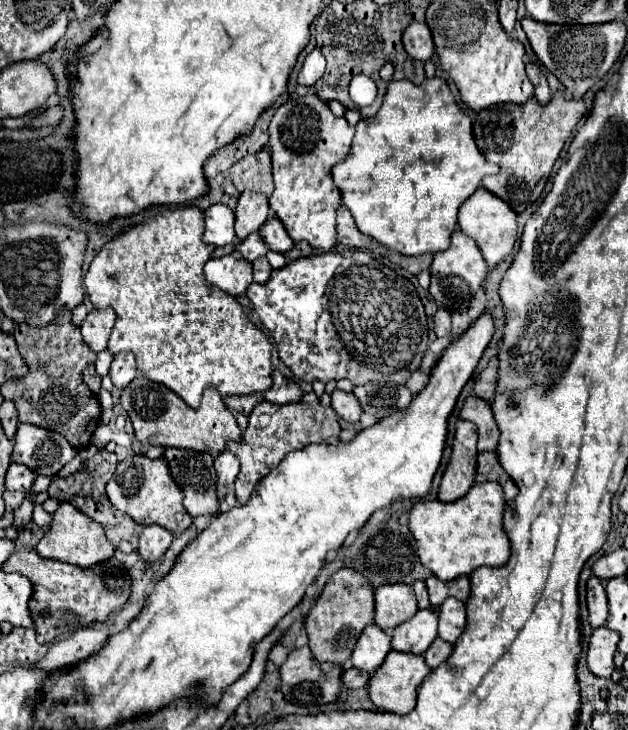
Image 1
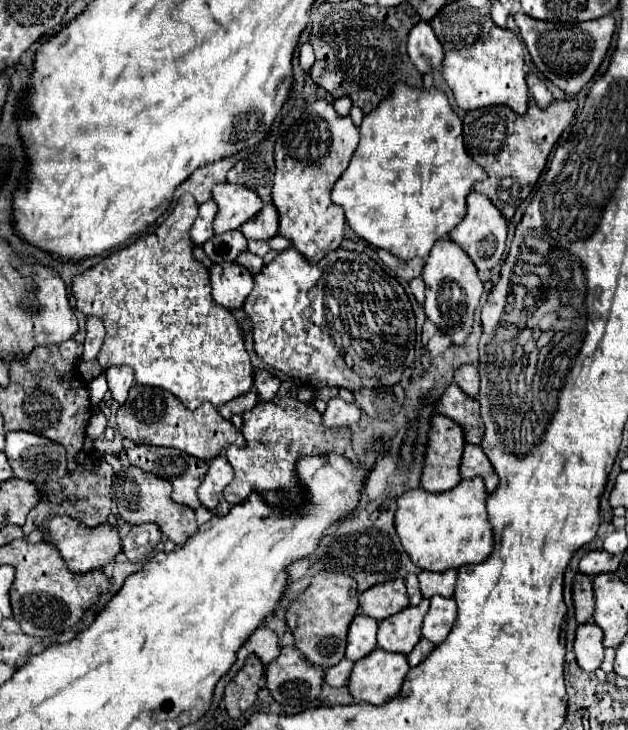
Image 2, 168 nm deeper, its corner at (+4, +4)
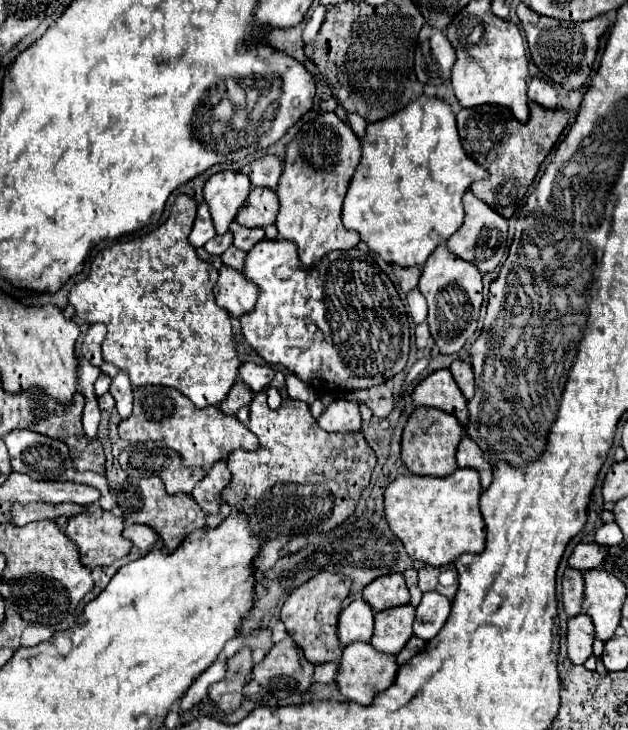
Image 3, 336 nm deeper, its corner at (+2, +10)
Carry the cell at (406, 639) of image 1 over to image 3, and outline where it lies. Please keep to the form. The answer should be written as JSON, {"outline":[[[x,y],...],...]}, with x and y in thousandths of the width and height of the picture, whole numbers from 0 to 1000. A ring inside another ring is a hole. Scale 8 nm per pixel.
{"outline":[[[643,827],[634,833],[621,833],[611,838],[596,841],[596,871],[589,882],[618,896],[634,896],[640,885],[646,885],[650,874],[659,868],[656,866],[656,852],[659,852],[662,833],[656,827]]]}

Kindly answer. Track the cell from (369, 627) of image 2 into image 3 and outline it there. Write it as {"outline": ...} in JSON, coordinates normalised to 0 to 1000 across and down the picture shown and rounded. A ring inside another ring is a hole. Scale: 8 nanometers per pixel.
{"outline":[[[561,822],[538,847],[538,874],[545,885],[554,885],[557,879],[589,879],[596,866],[596,836],[576,822]]]}

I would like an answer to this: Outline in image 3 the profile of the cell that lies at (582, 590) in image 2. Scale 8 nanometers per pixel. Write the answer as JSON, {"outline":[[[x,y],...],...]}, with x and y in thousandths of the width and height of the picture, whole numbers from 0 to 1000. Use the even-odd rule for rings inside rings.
{"outline":[[[904,778],[895,792],[895,822],[898,822],[898,836],[904,844],[920,844],[927,838],[927,784]]]}

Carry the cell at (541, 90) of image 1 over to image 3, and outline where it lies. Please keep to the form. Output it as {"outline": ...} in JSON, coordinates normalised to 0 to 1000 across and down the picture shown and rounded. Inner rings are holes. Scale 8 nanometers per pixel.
{"outline":[[[844,107],[841,115],[841,134],[866,148],[889,148],[889,132],[876,112],[866,107]]]}

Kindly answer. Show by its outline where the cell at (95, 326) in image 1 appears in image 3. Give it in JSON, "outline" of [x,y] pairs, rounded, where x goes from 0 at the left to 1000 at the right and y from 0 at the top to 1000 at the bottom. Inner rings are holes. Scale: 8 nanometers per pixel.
{"outline":[[[153,441],[153,444],[143,447],[143,452],[140,452],[140,458],[137,458],[137,463],[134,463],[131,474],[127,474],[131,488],[143,499],[150,499],[150,501],[159,501],[166,496],[162,493],[162,485],[159,485],[159,474],[166,468],[166,460],[169,460],[169,444]]]}

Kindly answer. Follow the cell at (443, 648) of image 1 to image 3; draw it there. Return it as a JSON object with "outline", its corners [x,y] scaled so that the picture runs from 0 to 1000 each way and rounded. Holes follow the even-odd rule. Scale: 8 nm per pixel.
{"outline":[[[656,871],[653,874],[653,879],[637,890],[637,896],[631,899],[631,904],[634,904],[634,910],[643,910],[643,907],[650,907],[656,899],[662,899],[672,888],[678,885],[678,877],[672,877],[672,874],[666,874],[666,871]]]}

